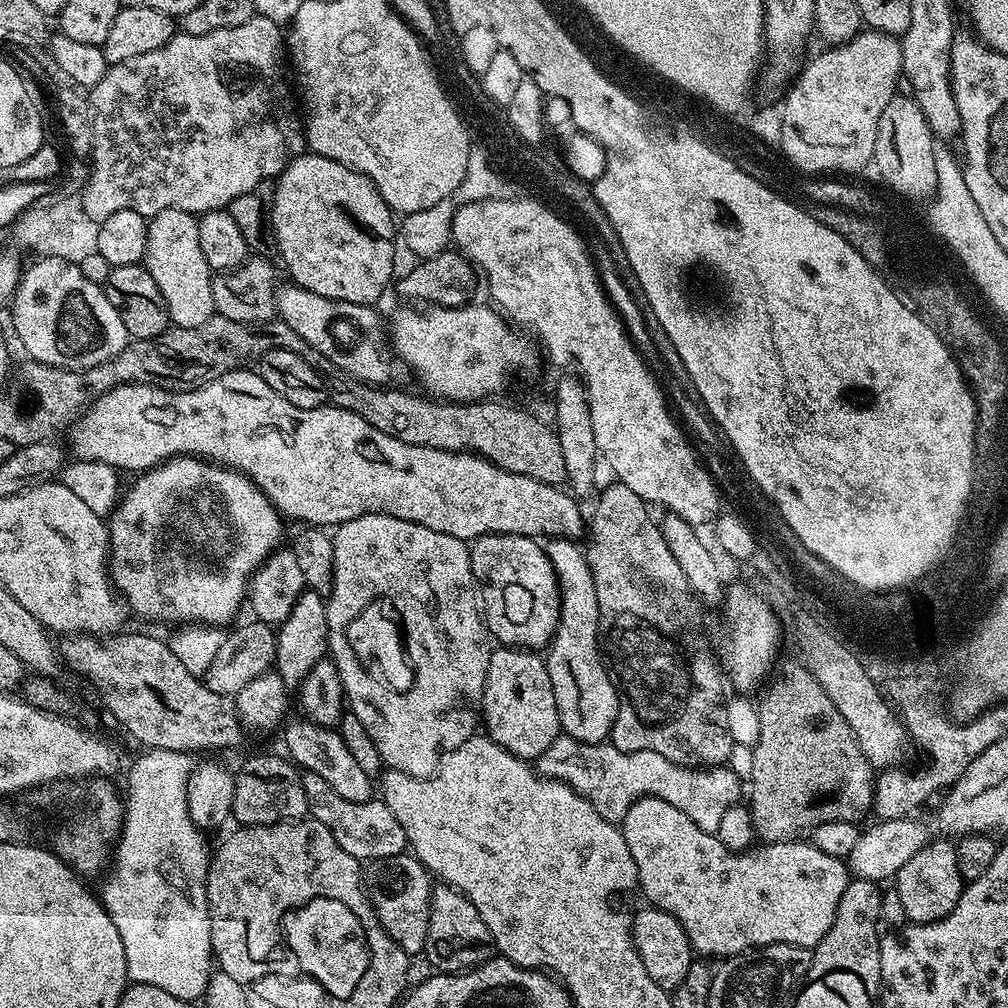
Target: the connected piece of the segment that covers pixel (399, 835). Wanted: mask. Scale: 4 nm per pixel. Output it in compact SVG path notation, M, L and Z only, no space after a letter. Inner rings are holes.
M304 772L301 775L301 784L305 788L311 819L329 828L342 846L342 850L346 850L346 854L350 854L355 860L361 862L385 860L391 856L401 855L408 848L408 839L402 830L402 825L398 822L398 818L394 818L390 806L386 806L383 799L349 802L313 772Z

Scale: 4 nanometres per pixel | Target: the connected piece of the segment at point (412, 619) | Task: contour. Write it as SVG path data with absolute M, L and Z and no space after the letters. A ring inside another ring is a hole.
M366 514L362 518L354 518L350 522L346 522L345 524L339 525L335 529L336 534L331 537L333 544L333 584L331 595L327 597L326 603L328 606L328 650L330 653L330 659L334 662L334 666L338 666L338 678L342 678L342 686L344 687L344 699L346 701L347 707L354 713L354 715L358 718L358 722L362 722L362 726L366 726L366 731L370 733L370 738L374 738L374 746L378 746L378 754L383 758L385 765L393 772L405 772L406 774L410 774L411 776L433 776L436 772L436 769L439 768L441 760L444 757L449 756L454 750L458 750L458 746L462 746L462 742L466 742L474 733L477 731L478 725L482 720L482 705L484 702L484 683L486 682L486 670L490 666L490 658L492 657L492 653L494 651L493 641L490 639L490 633L488 631L487 626L484 624L484 614L482 611L482 601L478 595L478 585L476 579L474 578L474 574L472 573L472 553L470 551L469 545L465 543L465 541L459 540L458 538L450 538L450 534L438 534L438 530L426 530L426 526L418 526L414 522L402 522L402 518L390 518L386 514ZM372 580L389 580L392 584L397 584L398 587L401 588L402 591L408 592L408 605L404 608L404 616L402 615L402 628L406 633L406 647L408 650L408 662L412 666L412 685L407 688L404 692L390 692L387 688L384 687L383 684L377 682L376 677L372 676L369 672L364 671L364 666L361 664L360 659L356 657L354 654L354 650L350 646L350 642L348 641L348 637L346 635L345 629L342 627L342 620L340 624L340 604L344 604L348 599L352 596L352 587L355 584L361 584L362 587L368 588L372 584Z

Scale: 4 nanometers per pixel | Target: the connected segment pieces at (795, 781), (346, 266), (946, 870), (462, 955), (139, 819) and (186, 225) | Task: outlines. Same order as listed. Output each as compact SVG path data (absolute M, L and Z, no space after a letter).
M796 662L790 665L776 681L774 680L767 685L768 693L758 700L761 730L756 744L750 748L752 754L750 809L755 835L765 844L777 844L783 840L803 837L822 822L835 820L860 822L867 812L869 815L873 807L877 773L866 758L866 754L862 754L858 738L854 738L854 730L850 730L846 718L838 714L838 706L830 702L826 690L818 686L818 682L803 663Z
M311 150L305 151L303 154L297 154L292 157L291 160L288 161L287 164L284 165L283 172L280 173L279 176L275 177L274 180L274 191L272 194L272 226L271 226L271 233L274 237L274 248L275 251L278 253L280 252L280 256L282 259L284 259L284 264L286 267L288 267L288 272L290 275L291 283L296 284L300 288L305 288L306 290L310 290L314 294L318 294L322 298L326 298L327 300L345 300L346 302L354 302L355 304L367 304L369 306L375 305L377 302L376 299L379 298L380 295L383 294L384 291L389 291L390 285L393 283L394 275L392 276L392 259L396 256L396 244L398 248L398 224L396 221L396 224L394 221L394 213L391 208L388 207L388 204L384 199L382 198L382 194L379 192L379 190L376 189L374 186L374 182L370 178L366 178L364 175L362 175L361 172L356 172L353 170L350 166L346 166L342 162L334 162L330 158L326 158L325 156L320 156L317 154L317 152L313 152Z
M935 838L929 841L896 872L894 887L902 900L902 907L908 922L929 924L950 914L950 910L954 910L958 898L966 887L966 881L958 870L955 843L948 838Z
M443 882L437 883L432 889L432 897L428 903L430 918L428 919L428 943L426 957L440 974L466 972L493 959L494 945L492 935L482 922L482 914L474 910L474 902L466 898L456 888Z
M149 748L143 754L145 756L133 762L132 773L128 776L124 825L120 827L120 838L114 845L110 867L103 877L104 885L98 888L98 895L122 938L129 981L158 986L158 990L166 990L166 994L174 994L174 998L196 1002L207 993L208 960L210 964L213 954L206 894L210 844L208 848L205 833L192 820L187 804L187 786L194 761L189 753L178 750Z
M162 210L148 222L146 234L146 254L143 265L150 270L162 298L166 298L169 321L177 328L202 326L216 311L213 271L208 267L202 246L198 242L198 219L186 210Z

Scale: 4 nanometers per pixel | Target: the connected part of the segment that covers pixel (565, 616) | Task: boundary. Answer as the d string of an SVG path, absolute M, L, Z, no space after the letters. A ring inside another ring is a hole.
M552 538L543 545L560 587L560 621L546 649L546 663L550 686L554 686L561 733L578 738L578 742L603 744L612 735L620 694L602 655L598 593L594 591L588 553L576 544L579 543L572 538Z

